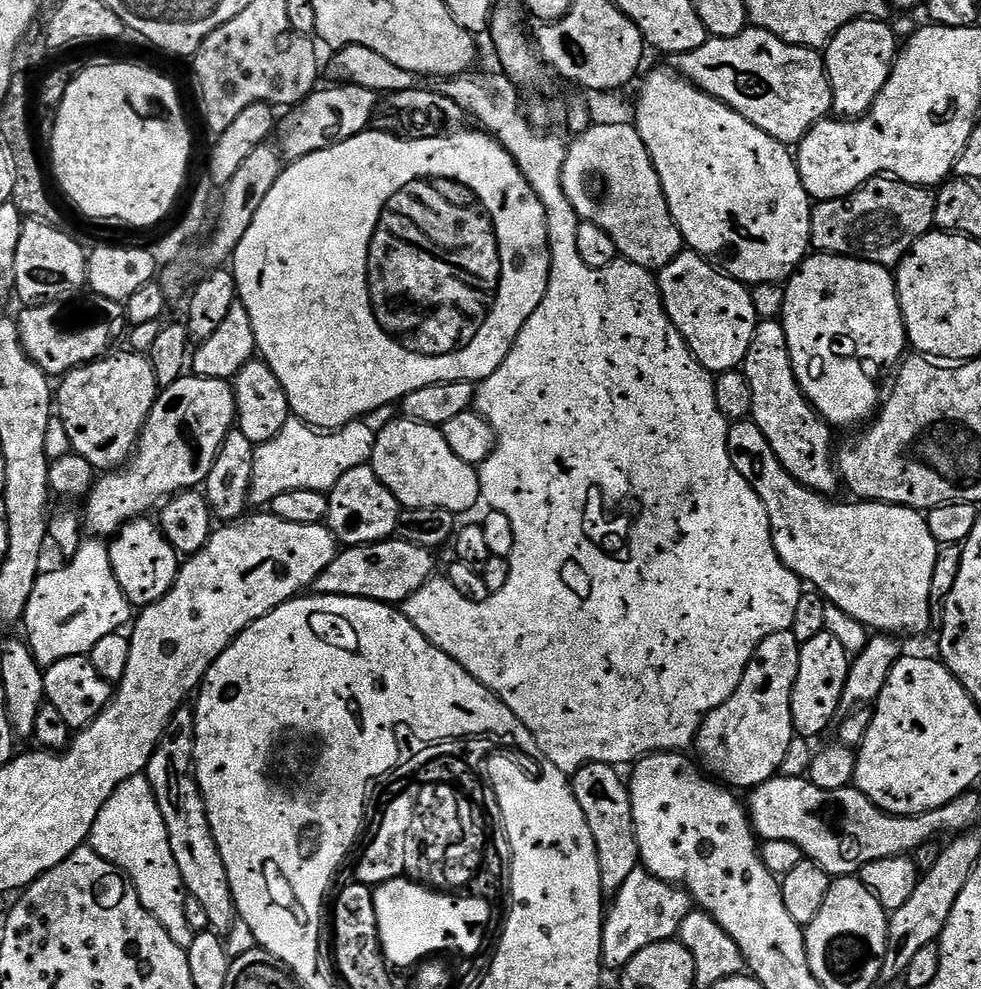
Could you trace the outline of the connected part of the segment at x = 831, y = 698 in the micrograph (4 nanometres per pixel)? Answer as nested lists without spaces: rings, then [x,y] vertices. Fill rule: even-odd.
[[[832,630],[822,631],[810,638],[810,642],[800,645],[798,678],[792,687],[792,727],[797,737],[813,738],[822,735],[828,727],[833,727],[840,712],[840,699],[846,686],[849,663],[850,652],[844,649],[843,642]]]

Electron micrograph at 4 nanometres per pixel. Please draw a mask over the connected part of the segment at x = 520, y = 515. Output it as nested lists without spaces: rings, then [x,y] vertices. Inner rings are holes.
[[[465,74],[437,79],[434,84],[434,90],[438,94],[442,94],[442,98],[450,98],[450,102],[458,102],[458,106],[462,106],[465,117],[472,119],[473,116],[480,123],[477,125],[488,135],[495,136],[498,143],[508,151],[510,158],[514,158],[522,178],[526,178],[526,182],[530,182],[530,190],[534,190],[534,194],[538,194],[538,202],[542,202],[542,210],[546,210],[546,234],[548,235],[548,249],[550,250],[550,262],[552,265],[550,266],[548,285],[546,286],[543,302],[538,306],[538,310],[534,310],[534,314],[530,314],[530,318],[526,318],[526,326],[522,326],[522,330],[518,334],[510,354],[506,354],[502,366],[498,366],[498,370],[494,370],[494,374],[490,374],[490,378],[482,381],[477,387],[474,397],[475,411],[479,412],[488,421],[488,429],[492,431],[494,437],[491,454],[485,458],[484,463],[479,465],[478,468],[480,474],[480,498],[485,505],[488,503],[487,507],[491,511],[506,514],[506,518],[510,518],[510,522],[514,526],[514,550],[506,558],[510,566],[510,578],[506,578],[506,586],[502,586],[502,590],[488,595],[486,602],[470,602],[466,598],[462,598],[462,594],[458,594],[458,590],[454,590],[454,586],[447,578],[440,578],[440,580],[439,578],[433,578],[427,580],[418,590],[414,590],[414,594],[410,594],[410,598],[404,601],[402,605],[402,611],[406,618],[410,618],[410,622],[414,622],[414,626],[418,626],[418,630],[422,630],[422,634],[430,643],[438,646],[438,650],[442,650],[442,654],[450,654],[450,658],[454,658],[454,662],[458,662],[458,666],[462,666],[462,670],[466,670],[474,678],[478,678],[478,682],[482,682],[482,686],[486,686],[503,704],[510,706],[510,710],[514,710],[518,722],[522,722],[522,726],[526,726],[526,730],[530,730],[534,742],[538,742],[539,755],[546,757],[550,762],[554,762],[554,766],[558,766],[558,770],[571,774],[587,764],[611,764],[613,766],[625,764],[625,766],[628,766],[635,761],[641,760],[644,756],[652,755],[653,752],[683,753],[695,745],[696,735],[705,718],[715,708],[722,706],[722,702],[726,702],[726,698],[736,689],[756,647],[766,638],[770,638],[770,634],[787,632],[791,629],[794,622],[794,606],[798,602],[802,591],[802,581],[799,576],[794,575],[780,561],[778,554],[774,550],[770,514],[766,514],[766,506],[762,506],[762,498],[758,498],[758,494],[754,494],[750,482],[746,482],[746,478],[742,478],[742,474],[738,474],[734,462],[730,462],[730,450],[728,449],[730,421],[724,416],[722,410],[719,409],[718,402],[715,400],[716,382],[713,373],[707,372],[698,362],[698,358],[694,358],[690,346],[684,341],[682,334],[678,334],[674,322],[670,322],[660,297],[660,286],[657,277],[649,269],[632,264],[623,258],[618,258],[610,266],[602,266],[601,268],[586,266],[586,262],[582,262],[582,258],[578,258],[578,246],[576,245],[578,217],[562,190],[562,166],[568,153],[565,141],[560,141],[556,136],[547,136],[549,134],[547,131],[536,128],[531,123],[525,109],[520,109],[521,89],[517,88],[507,76],[503,74],[495,74],[496,76],[472,75]]]

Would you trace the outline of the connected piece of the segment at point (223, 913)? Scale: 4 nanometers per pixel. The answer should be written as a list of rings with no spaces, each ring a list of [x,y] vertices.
[[[188,706],[178,709],[172,715],[162,738],[156,744],[146,775],[156,795],[158,810],[162,810],[162,818],[166,822],[170,850],[174,854],[174,862],[178,862],[178,874],[182,874],[184,891],[198,898],[198,902],[206,909],[209,929],[217,934],[225,934],[231,930],[232,923],[237,923],[238,917],[230,890],[230,878],[226,874],[226,862],[222,862],[222,854],[218,854],[204,799],[196,784],[192,763],[195,721],[195,711]]]

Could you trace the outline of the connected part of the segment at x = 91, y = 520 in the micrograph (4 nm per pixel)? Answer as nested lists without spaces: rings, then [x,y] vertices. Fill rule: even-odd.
[[[191,374],[181,376],[178,382],[174,382],[157,395],[148,421],[144,423],[140,432],[140,441],[136,444],[135,453],[123,471],[109,471],[92,484],[86,496],[88,505],[85,506],[84,512],[82,511],[83,527],[87,531],[89,528],[93,537],[112,538],[124,524],[137,517],[147,517],[152,507],[155,509],[176,493],[199,489],[210,474],[210,466],[214,466],[214,458],[220,452],[226,434],[233,431],[235,422],[236,389],[229,381]]]

